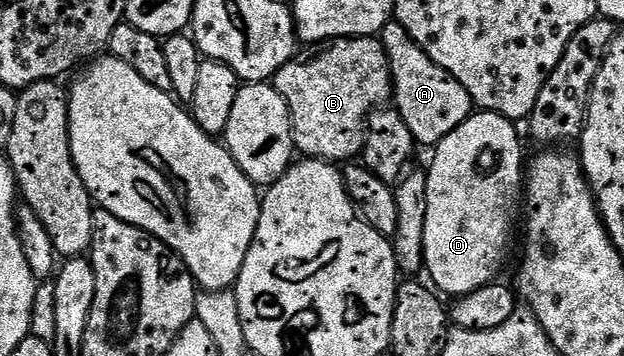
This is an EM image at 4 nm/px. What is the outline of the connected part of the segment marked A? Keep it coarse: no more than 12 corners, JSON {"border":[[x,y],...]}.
{"border":[[390,20],[379,41],[414,143],[436,147],[474,113],[467,88]]}

